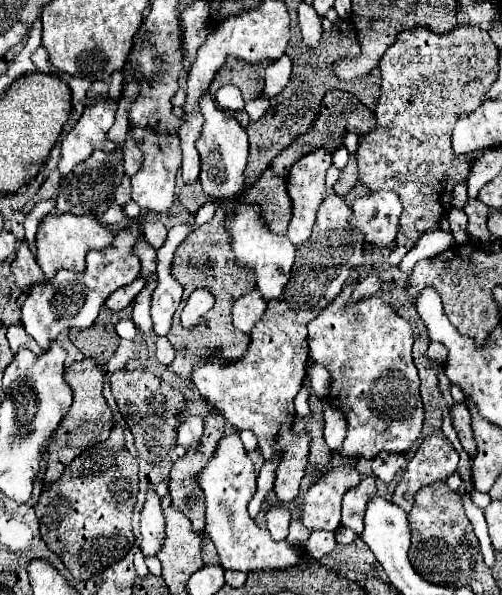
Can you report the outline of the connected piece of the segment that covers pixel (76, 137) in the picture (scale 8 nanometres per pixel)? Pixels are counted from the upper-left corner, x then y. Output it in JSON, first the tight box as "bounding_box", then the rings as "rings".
{"bounding_box":[59,102,117,176],"rings":[[[99,102],[85,108],[83,116],[61,144],[61,160],[59,160],[61,176],[65,176],[75,164],[83,162],[93,150],[97,148],[103,150],[109,146],[105,134],[113,126],[115,110],[117,104],[111,102]]]}

